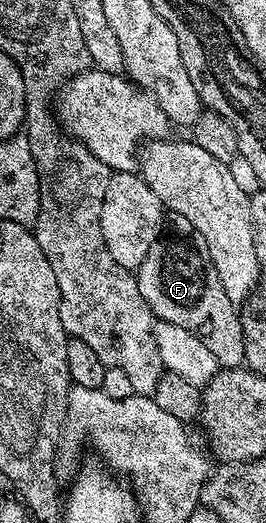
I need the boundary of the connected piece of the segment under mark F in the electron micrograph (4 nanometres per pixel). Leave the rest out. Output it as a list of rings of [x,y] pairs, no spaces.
[[[174,216],[171,221],[168,231],[136,269],[140,294],[144,294],[144,302],[148,302],[159,321],[192,330],[192,334],[216,354],[223,369],[243,367],[247,342],[243,317],[238,317],[239,309],[232,298],[224,294],[224,286],[220,286],[220,274],[216,274],[216,266],[212,266],[204,238],[200,238],[192,222],[182,216]]]

